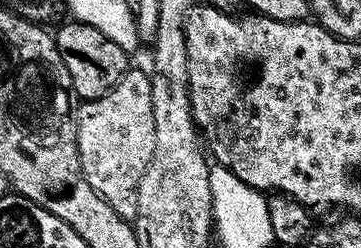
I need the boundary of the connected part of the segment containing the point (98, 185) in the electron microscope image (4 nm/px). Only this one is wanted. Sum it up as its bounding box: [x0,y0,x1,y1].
[76,67,155,219]

